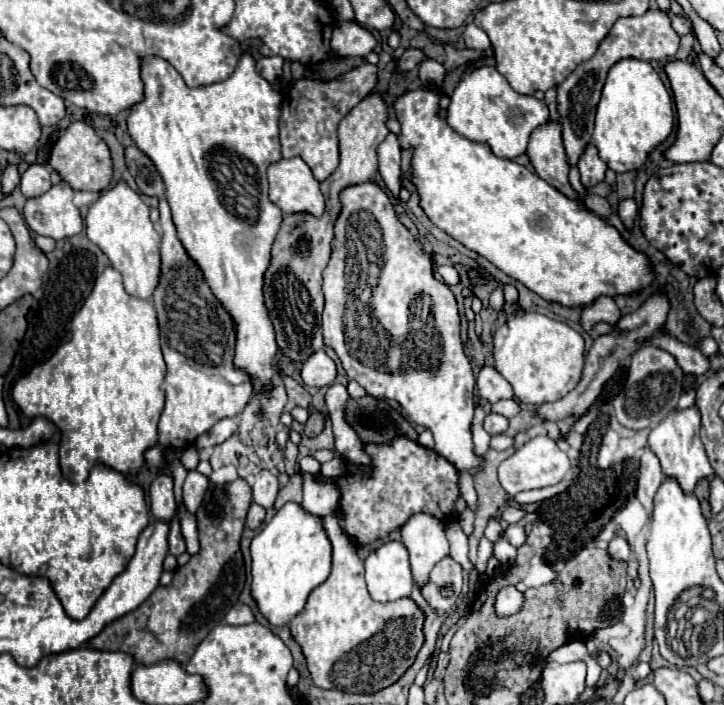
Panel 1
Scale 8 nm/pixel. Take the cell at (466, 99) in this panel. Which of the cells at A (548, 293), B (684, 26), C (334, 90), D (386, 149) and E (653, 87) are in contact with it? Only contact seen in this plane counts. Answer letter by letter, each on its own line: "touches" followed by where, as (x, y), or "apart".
A: touches (474, 140)
B: apart
C: apart
D: apart
E: apart

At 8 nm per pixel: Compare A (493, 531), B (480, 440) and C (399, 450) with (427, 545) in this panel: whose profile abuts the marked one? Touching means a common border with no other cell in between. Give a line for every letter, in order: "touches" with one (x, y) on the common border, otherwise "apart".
A: apart
B: apart
C: touches (423, 512)

